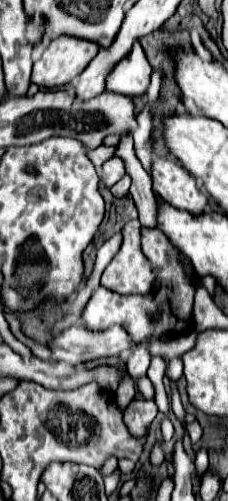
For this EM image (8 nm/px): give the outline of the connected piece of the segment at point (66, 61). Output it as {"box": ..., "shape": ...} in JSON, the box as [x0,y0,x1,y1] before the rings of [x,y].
{"box":[31,35,99,89],"shape":[[[59,35],[49,43],[41,59],[35,61],[31,83],[45,89],[67,85],[91,63],[97,51],[99,45],[89,39]]]}

